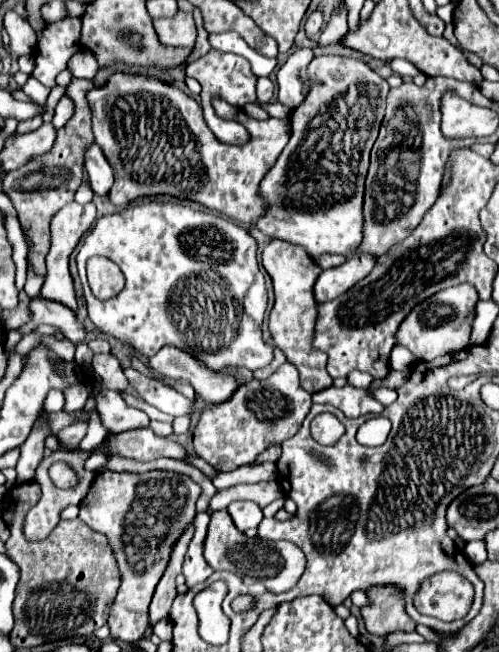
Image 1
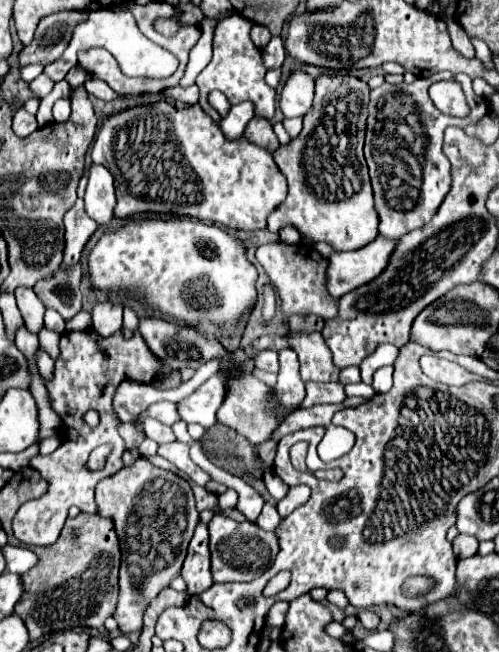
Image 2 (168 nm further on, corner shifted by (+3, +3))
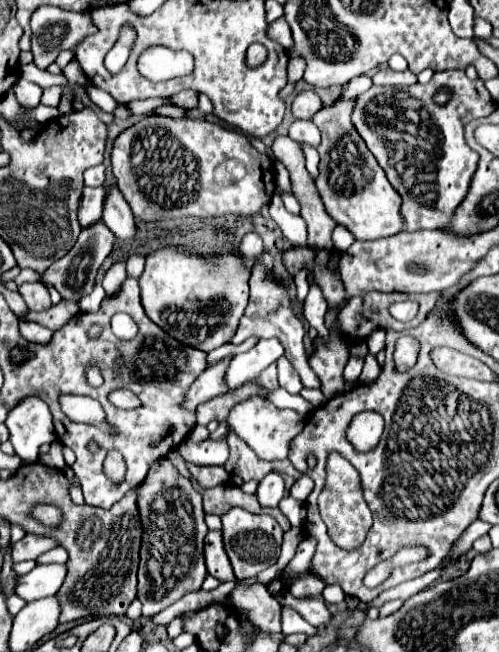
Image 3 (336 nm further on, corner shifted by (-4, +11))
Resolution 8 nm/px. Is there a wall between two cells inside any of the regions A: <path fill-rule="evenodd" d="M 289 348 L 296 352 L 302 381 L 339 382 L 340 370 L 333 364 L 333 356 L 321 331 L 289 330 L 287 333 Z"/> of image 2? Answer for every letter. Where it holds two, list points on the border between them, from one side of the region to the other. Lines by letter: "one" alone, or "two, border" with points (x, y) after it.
A: one

